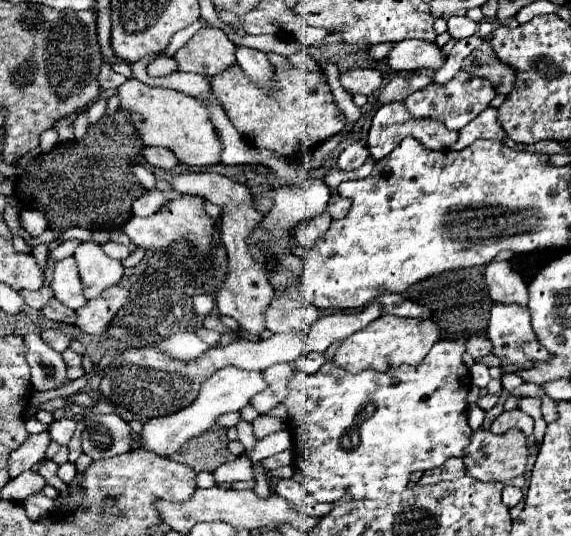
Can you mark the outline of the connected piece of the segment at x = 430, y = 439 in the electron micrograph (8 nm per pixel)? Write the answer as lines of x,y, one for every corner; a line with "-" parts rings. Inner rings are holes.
464,338
440,340
418,366
398,366
386,372
366,368
360,374
350,374
330,360
316,374
300,370
292,372
288,380
288,396
282,404
288,410
286,418
290,420
290,426
296,428
294,442
302,454
300,470
304,472
306,488
316,502
342,504
346,500
362,498
380,500
404,490
414,472
432,470
454,456
466,456
472,436
466,396
472,382
462,360
464,352

